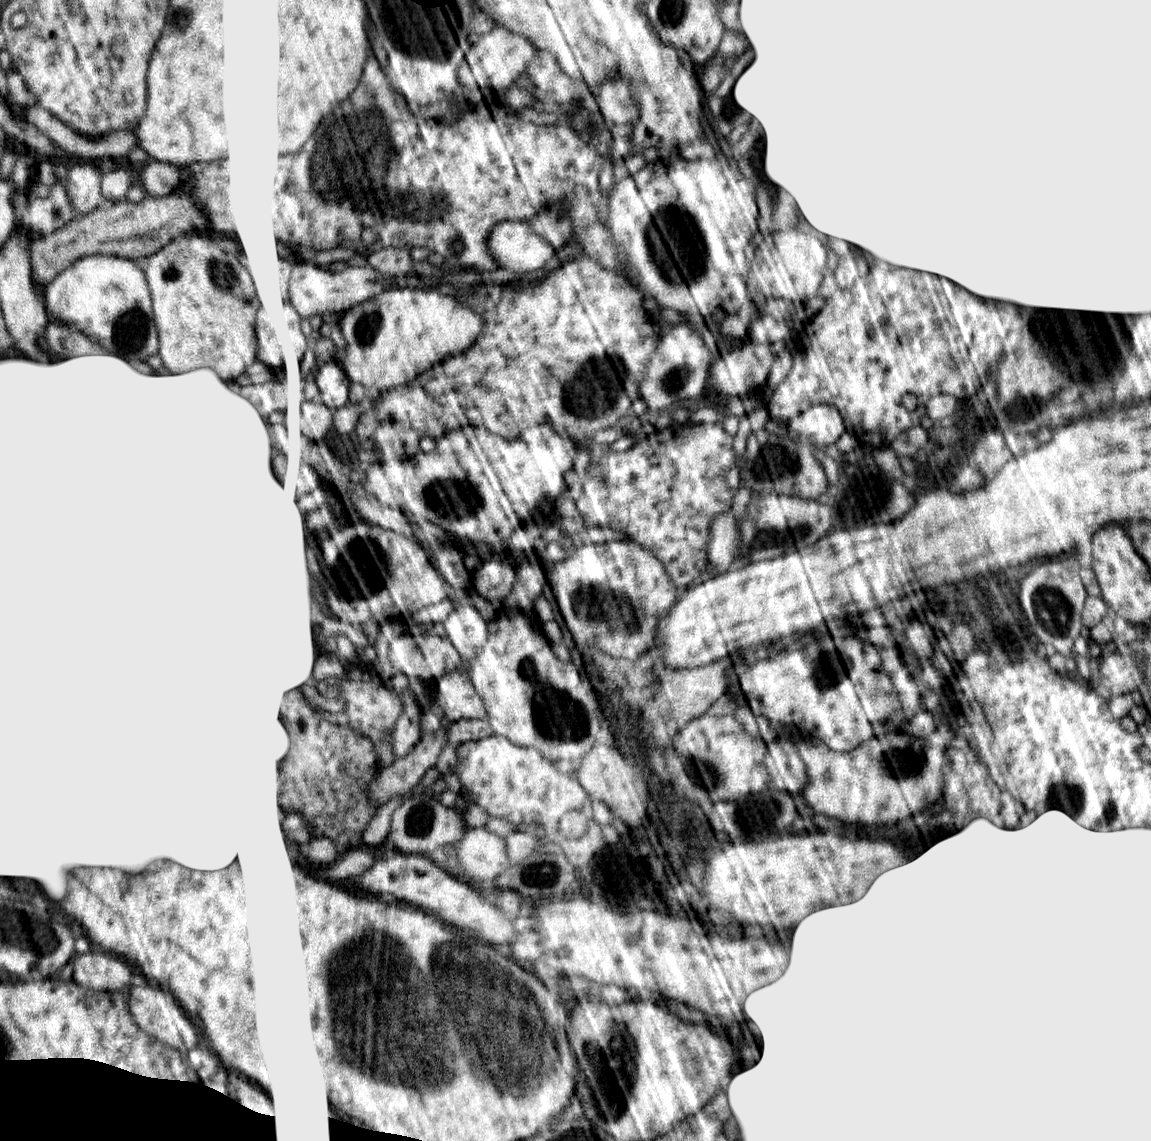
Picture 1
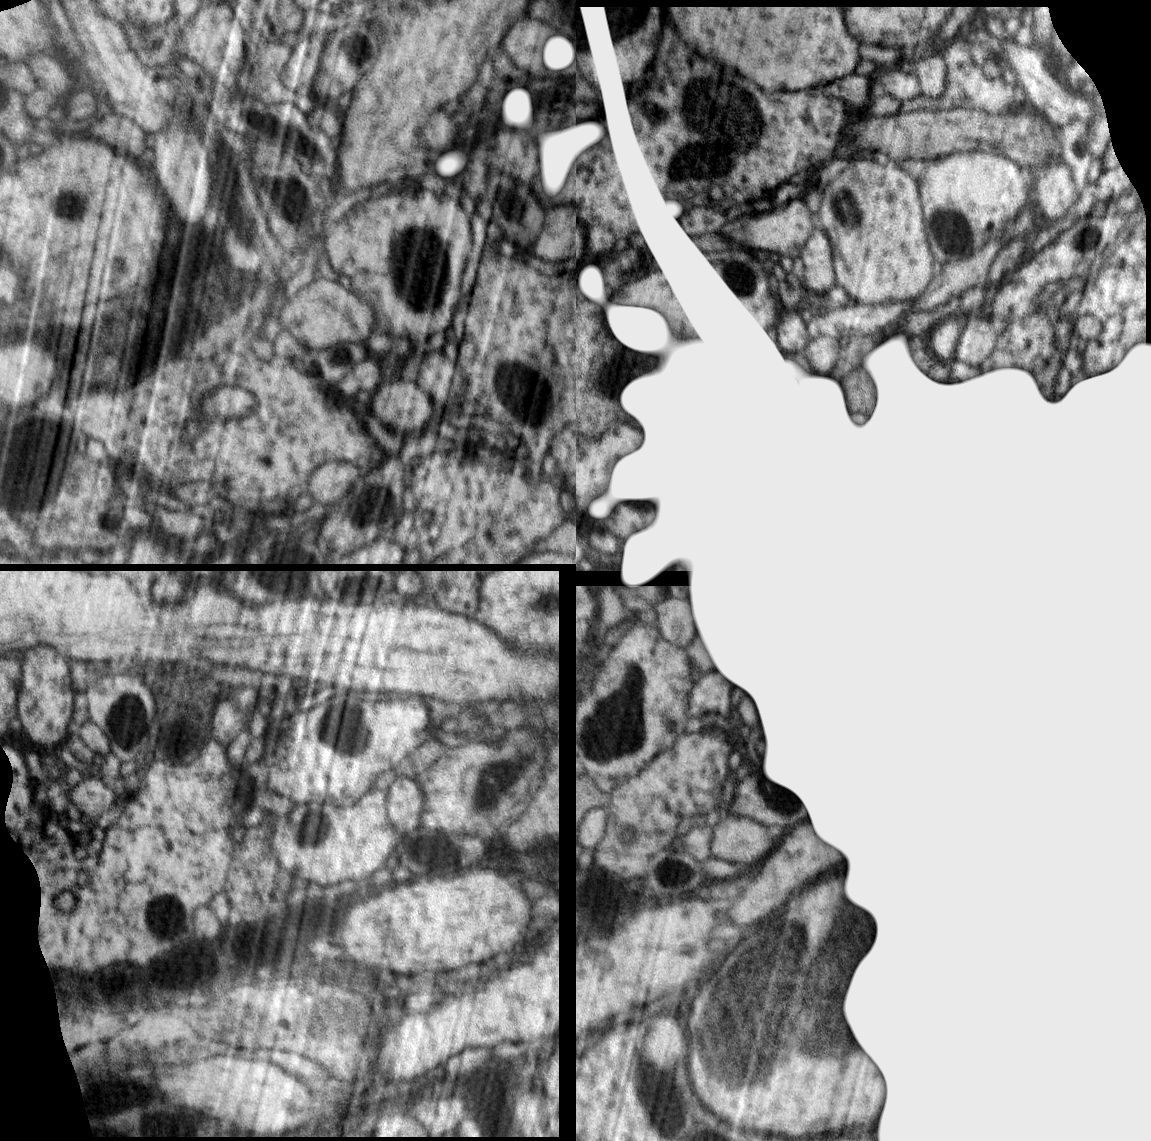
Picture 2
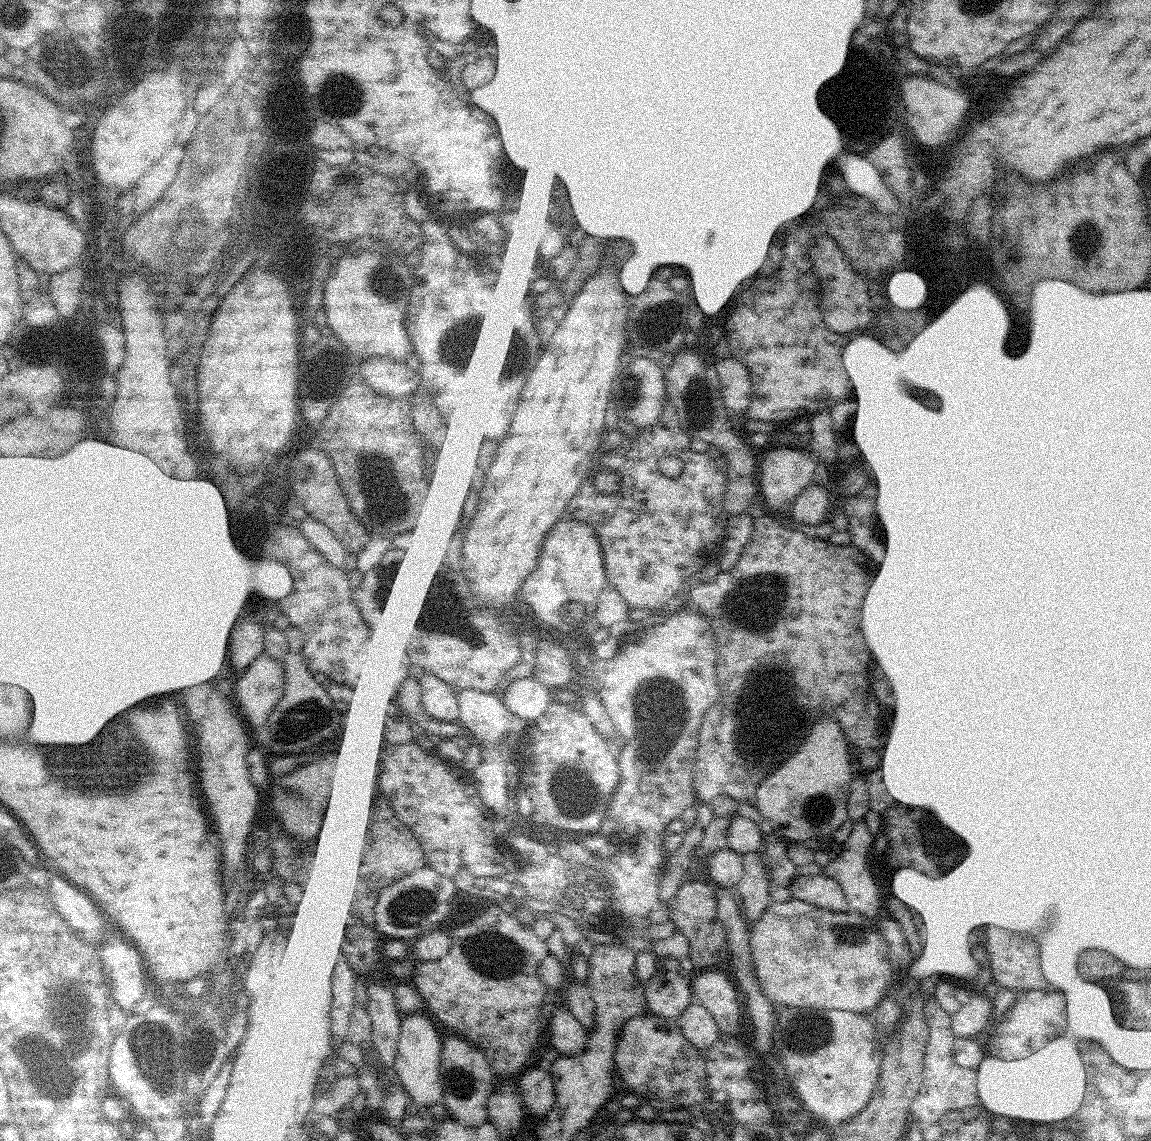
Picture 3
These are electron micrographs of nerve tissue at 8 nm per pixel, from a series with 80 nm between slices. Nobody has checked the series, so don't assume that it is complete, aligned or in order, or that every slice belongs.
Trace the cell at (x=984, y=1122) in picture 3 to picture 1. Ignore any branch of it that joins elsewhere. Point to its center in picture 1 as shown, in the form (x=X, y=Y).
(x=0, y=220)

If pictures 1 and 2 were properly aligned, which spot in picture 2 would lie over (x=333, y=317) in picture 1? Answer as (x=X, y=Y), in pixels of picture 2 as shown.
(x=765, y=261)

